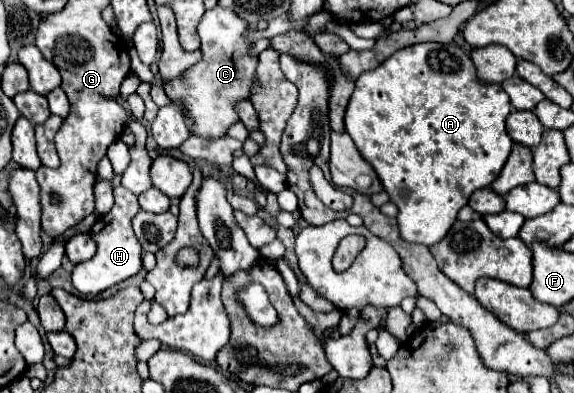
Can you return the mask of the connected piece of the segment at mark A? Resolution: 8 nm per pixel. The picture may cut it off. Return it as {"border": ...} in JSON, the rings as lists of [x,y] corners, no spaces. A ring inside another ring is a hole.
{"border":[[[422,42],[394,52],[376,70],[364,72],[356,80],[344,126],[362,158],[374,168],[390,202],[398,206],[400,236],[412,244],[432,246],[448,234],[458,210],[468,204],[472,192],[490,186],[500,174],[512,150],[512,140],[508,140],[506,132],[508,114],[508,94],[500,84],[480,82],[472,60],[458,44]]]}

